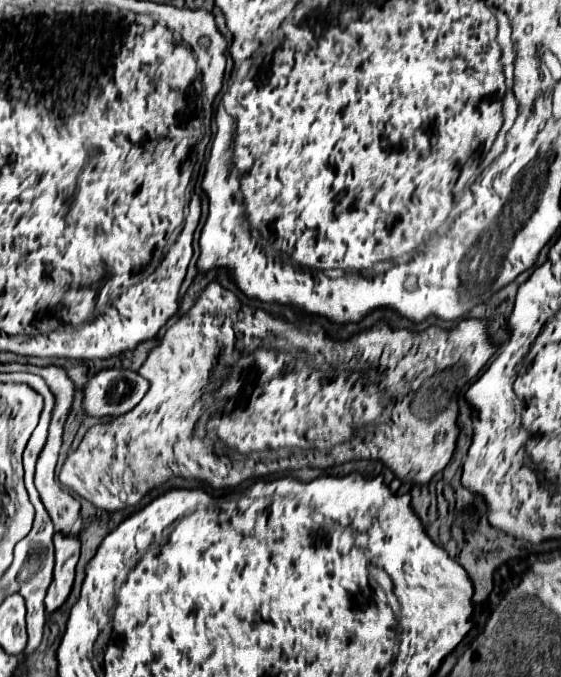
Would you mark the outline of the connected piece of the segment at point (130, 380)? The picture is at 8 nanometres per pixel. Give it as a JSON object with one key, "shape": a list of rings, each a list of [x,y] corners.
{"shape":[[[103,369],[89,379],[83,407],[91,417],[119,417],[133,411],[147,395],[149,381],[129,369]]]}

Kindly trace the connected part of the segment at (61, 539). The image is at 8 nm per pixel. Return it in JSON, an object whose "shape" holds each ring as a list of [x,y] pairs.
{"shape":[[[55,533],[53,583],[49,585],[47,597],[45,597],[45,613],[47,615],[57,611],[65,603],[67,595],[71,593],[77,559],[79,559],[79,541],[77,541],[77,537],[65,537],[65,535]]]}

